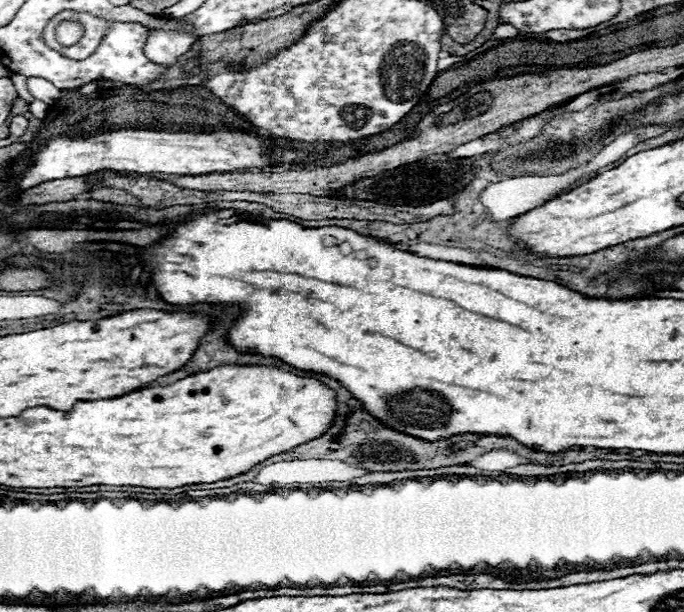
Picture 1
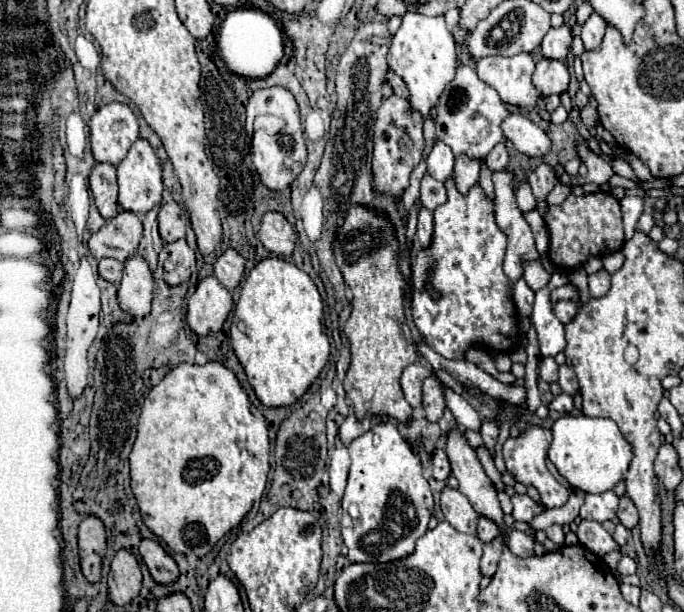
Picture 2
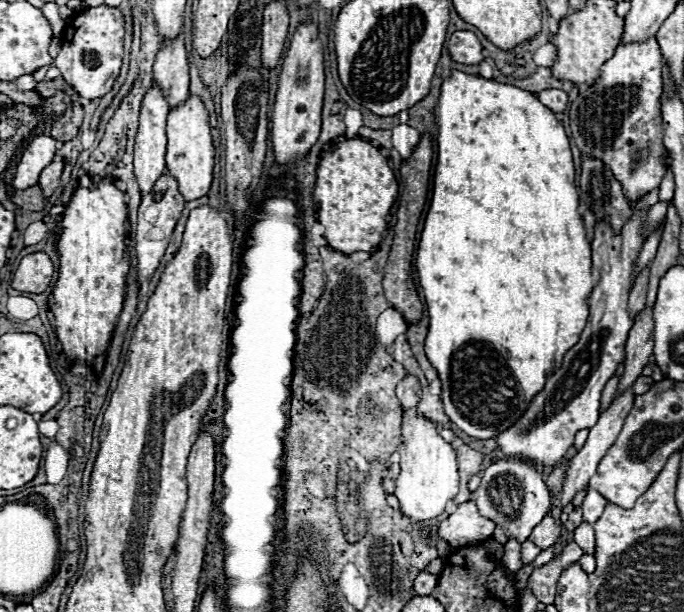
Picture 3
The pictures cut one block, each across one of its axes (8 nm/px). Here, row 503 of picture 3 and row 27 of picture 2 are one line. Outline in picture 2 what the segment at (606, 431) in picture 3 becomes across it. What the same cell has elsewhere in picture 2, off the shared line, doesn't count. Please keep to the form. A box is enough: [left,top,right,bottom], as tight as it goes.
[542,26,572,60]

